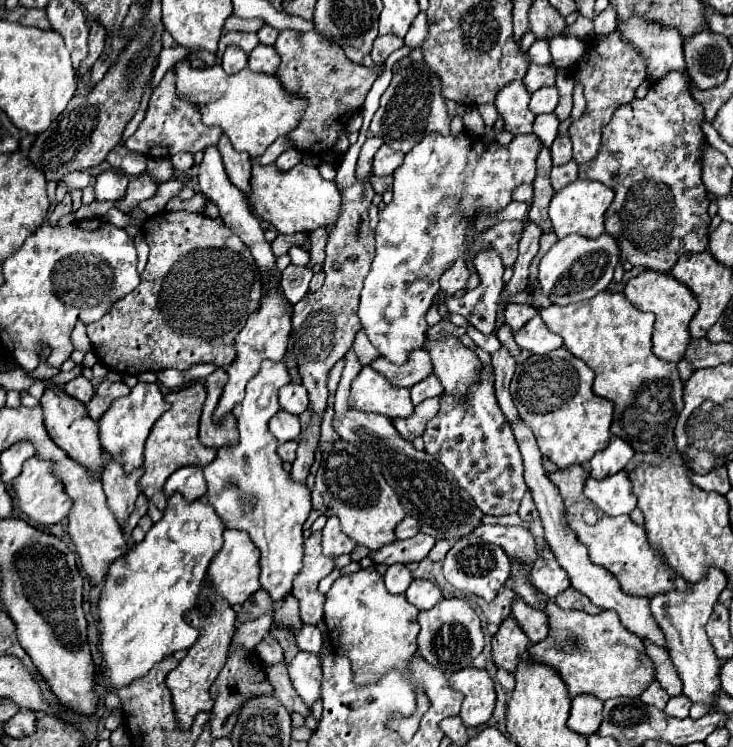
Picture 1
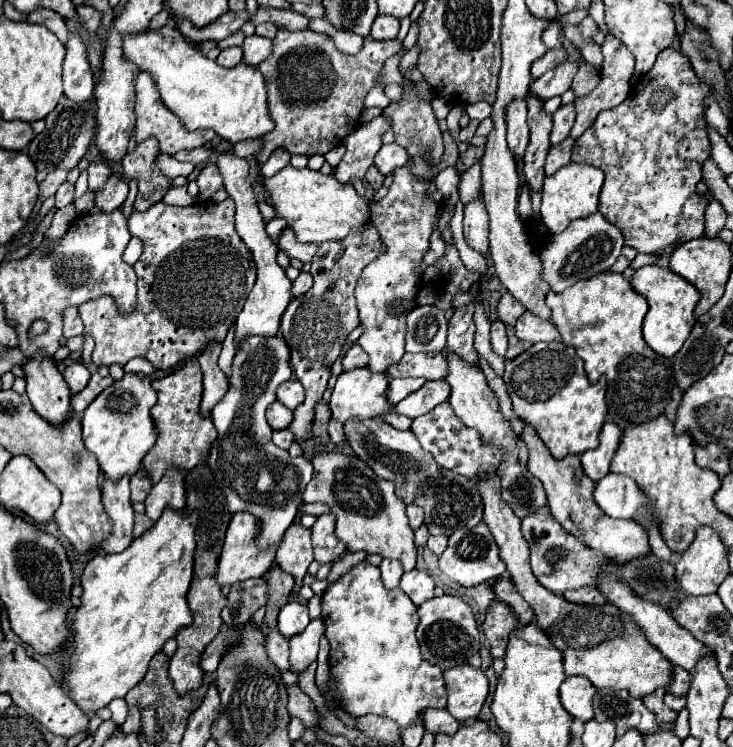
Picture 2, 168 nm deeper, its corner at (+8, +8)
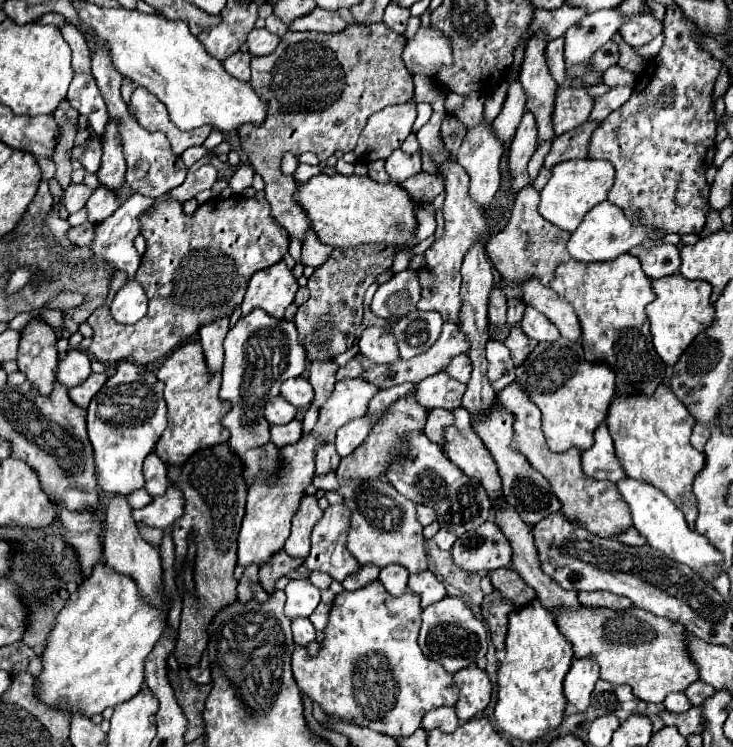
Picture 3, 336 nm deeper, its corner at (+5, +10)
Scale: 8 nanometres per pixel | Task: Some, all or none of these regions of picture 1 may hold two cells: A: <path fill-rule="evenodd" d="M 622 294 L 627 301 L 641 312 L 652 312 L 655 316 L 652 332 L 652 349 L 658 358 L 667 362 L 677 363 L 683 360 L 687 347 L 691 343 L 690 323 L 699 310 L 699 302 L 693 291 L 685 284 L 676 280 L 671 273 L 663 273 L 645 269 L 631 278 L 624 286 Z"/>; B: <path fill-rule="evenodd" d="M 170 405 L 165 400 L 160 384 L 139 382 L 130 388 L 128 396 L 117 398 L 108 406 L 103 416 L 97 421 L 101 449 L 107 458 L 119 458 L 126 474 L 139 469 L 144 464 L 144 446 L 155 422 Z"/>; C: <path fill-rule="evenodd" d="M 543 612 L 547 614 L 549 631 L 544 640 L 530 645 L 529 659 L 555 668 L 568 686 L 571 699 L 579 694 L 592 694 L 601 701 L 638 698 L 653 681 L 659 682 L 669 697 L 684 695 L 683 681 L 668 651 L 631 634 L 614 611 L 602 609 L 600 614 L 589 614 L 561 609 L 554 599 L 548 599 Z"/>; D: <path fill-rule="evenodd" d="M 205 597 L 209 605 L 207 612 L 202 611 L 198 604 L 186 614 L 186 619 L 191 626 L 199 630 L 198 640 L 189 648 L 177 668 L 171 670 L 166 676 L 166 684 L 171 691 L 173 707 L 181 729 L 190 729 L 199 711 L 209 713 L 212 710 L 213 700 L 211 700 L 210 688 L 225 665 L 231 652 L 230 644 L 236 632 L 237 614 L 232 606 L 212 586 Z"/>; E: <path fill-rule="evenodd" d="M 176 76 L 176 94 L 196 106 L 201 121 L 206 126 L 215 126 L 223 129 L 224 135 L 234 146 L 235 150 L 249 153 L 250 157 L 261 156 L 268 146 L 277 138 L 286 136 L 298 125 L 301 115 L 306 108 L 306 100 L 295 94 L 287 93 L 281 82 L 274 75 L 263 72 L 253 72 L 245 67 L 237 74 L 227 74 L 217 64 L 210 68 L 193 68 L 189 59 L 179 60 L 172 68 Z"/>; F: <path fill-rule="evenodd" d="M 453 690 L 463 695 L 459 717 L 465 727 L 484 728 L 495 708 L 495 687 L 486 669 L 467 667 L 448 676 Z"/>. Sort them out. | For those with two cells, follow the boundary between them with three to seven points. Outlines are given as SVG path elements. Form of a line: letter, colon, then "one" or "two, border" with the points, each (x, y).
A: one
B: one
C: two, border (642, 639), (646, 654), (654, 666), (656, 680)
D: one
E: one
F: one

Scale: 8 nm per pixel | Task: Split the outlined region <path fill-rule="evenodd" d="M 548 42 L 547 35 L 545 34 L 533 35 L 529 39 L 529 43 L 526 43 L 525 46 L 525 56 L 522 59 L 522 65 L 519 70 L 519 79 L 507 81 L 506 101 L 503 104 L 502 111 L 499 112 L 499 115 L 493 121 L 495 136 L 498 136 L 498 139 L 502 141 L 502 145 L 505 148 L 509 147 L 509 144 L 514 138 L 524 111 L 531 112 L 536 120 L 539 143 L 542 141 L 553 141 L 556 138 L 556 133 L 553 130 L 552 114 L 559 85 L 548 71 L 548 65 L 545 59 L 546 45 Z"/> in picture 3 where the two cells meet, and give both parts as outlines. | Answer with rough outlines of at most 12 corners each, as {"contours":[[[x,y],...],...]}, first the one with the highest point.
{"contours":[[[547,35],[525,46],[519,81],[538,142],[553,141],[559,85],[545,59]],[[519,79],[507,81],[506,101],[493,121],[509,147],[526,111]]]}

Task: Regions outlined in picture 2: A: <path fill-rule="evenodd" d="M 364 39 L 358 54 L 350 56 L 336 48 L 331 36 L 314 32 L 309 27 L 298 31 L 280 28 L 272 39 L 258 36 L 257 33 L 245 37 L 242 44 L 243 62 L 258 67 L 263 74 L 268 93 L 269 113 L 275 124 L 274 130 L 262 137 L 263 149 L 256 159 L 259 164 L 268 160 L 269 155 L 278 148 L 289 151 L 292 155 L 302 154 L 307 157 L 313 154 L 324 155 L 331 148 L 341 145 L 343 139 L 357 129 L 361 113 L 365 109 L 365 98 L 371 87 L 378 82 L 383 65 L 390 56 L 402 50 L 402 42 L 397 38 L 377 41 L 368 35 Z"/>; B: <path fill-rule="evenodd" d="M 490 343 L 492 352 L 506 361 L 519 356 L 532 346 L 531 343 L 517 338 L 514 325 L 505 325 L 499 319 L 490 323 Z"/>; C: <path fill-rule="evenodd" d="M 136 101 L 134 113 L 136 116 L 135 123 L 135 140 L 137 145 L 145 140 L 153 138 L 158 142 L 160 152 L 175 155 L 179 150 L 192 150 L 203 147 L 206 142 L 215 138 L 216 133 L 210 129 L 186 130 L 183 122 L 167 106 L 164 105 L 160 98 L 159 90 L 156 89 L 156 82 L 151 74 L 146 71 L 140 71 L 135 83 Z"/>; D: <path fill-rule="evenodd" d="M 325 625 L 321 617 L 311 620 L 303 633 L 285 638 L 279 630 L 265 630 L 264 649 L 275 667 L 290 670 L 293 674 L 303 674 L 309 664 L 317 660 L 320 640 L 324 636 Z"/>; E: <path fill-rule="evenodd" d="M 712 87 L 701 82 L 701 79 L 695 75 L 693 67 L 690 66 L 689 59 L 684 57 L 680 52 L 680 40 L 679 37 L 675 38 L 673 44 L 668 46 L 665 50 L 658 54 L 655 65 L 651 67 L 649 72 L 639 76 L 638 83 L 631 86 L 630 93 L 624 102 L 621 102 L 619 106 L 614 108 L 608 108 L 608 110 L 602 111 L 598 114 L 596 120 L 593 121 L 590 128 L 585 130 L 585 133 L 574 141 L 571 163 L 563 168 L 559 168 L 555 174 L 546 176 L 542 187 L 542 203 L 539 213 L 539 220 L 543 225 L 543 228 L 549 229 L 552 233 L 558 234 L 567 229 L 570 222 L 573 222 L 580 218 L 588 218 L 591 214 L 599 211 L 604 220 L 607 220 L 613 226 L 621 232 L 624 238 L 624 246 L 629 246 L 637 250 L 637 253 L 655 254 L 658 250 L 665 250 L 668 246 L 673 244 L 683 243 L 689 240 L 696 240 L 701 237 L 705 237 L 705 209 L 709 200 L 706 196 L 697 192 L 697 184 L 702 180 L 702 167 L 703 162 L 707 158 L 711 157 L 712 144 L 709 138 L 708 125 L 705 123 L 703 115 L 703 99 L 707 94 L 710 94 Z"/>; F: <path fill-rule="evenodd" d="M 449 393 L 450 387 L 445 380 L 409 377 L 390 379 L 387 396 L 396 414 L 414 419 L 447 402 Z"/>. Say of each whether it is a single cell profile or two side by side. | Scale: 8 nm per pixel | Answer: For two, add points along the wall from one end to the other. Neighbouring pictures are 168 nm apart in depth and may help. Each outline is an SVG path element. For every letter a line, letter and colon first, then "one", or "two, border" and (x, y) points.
A: two, border (272, 39), (271, 52), (258, 67)
B: two, border (506, 325), (507, 342), (506, 358)
C: one
D: two, border (288, 639), (289, 654), (290, 669)
E: two, border (572, 161), (576, 163), (589, 163), (602, 171), (603, 183), (599, 193), (598, 210)
F: two, border (427, 381), (410, 393), (394, 405)

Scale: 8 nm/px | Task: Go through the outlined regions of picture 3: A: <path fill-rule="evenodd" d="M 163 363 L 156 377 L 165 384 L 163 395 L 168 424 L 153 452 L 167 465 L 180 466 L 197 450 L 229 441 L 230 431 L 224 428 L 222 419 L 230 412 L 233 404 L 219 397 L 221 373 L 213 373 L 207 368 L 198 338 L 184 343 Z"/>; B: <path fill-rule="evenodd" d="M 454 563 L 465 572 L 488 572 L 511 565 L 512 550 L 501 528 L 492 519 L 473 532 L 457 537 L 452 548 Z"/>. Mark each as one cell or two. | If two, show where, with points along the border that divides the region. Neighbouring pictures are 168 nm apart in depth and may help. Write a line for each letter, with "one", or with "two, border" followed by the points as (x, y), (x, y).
A: one
B: one

